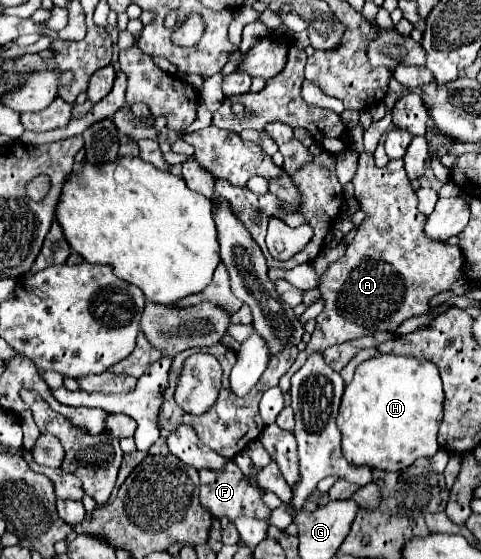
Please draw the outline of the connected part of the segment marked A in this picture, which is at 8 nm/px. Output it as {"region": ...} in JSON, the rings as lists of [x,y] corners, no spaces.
{"region":[[[362,152],[352,184],[356,188],[356,200],[360,208],[368,212],[368,218],[358,226],[344,256],[332,262],[322,274],[320,292],[324,310],[316,320],[308,348],[298,354],[296,362],[280,379],[283,393],[290,390],[292,375],[306,362],[310,352],[324,352],[328,346],[374,332],[396,330],[404,320],[426,314],[430,308],[428,300],[448,290],[452,282],[464,274],[464,258],[458,246],[428,242],[428,238],[424,238],[422,226],[426,216],[416,208],[418,198],[404,174],[402,160],[390,160],[384,168],[376,168],[374,158]]]}

